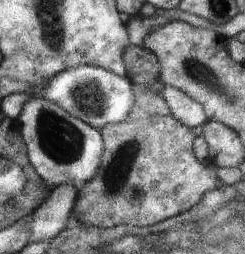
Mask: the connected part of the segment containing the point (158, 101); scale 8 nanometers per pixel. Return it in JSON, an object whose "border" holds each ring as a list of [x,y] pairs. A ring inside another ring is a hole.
{"border":[[[134,85],[134,89],[136,90],[136,106],[129,115],[128,122],[101,128],[100,132],[104,141],[101,164],[95,176],[78,189],[78,198],[72,211],[78,222],[85,226],[152,227],[197,207],[208,192],[220,187],[217,167],[210,163],[204,164],[193,152],[193,144],[196,140],[193,130],[177,120],[167,102],[153,88]]]}

